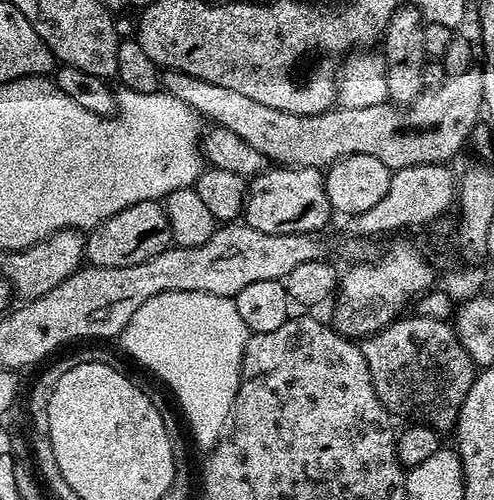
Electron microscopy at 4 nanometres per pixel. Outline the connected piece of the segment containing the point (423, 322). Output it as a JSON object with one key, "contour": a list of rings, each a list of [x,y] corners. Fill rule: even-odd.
{"contour":[[[407,314],[366,337],[361,347],[373,378],[373,390],[377,390],[377,398],[392,417],[425,421],[440,434],[454,429],[465,394],[475,381],[477,365],[448,321]]]}

